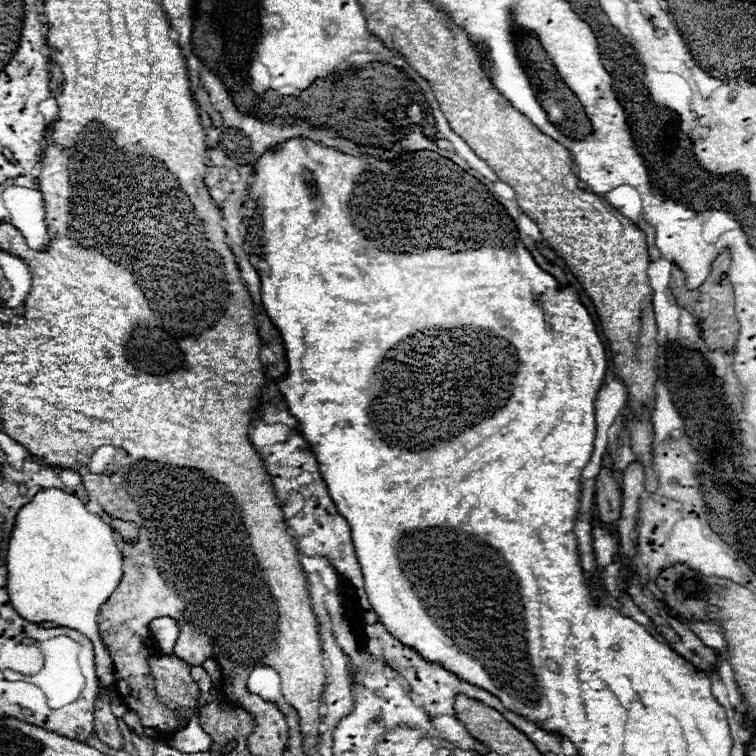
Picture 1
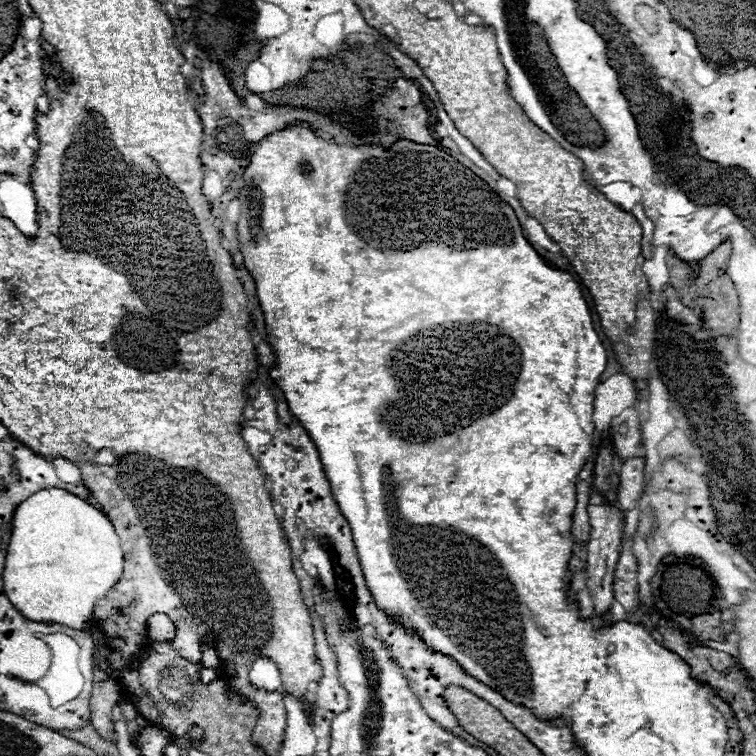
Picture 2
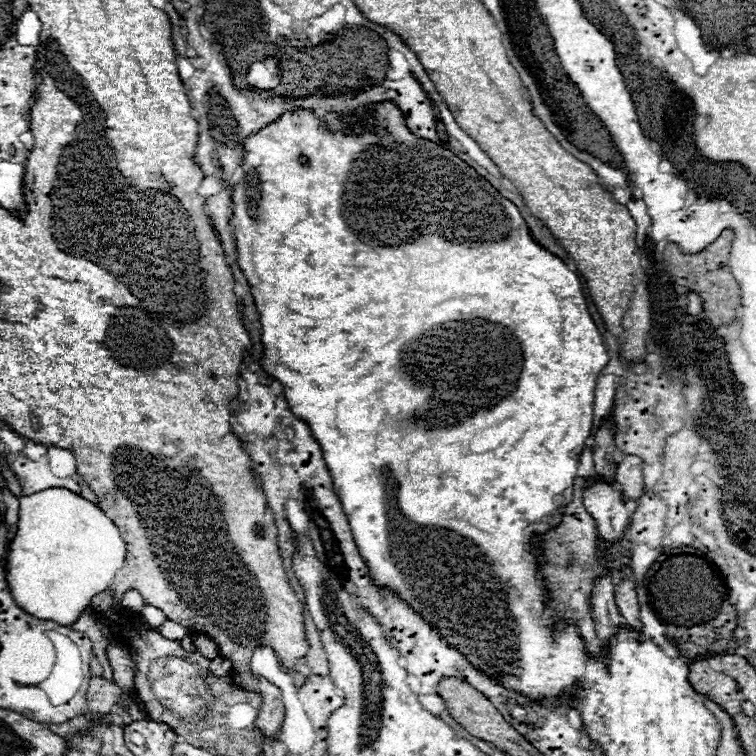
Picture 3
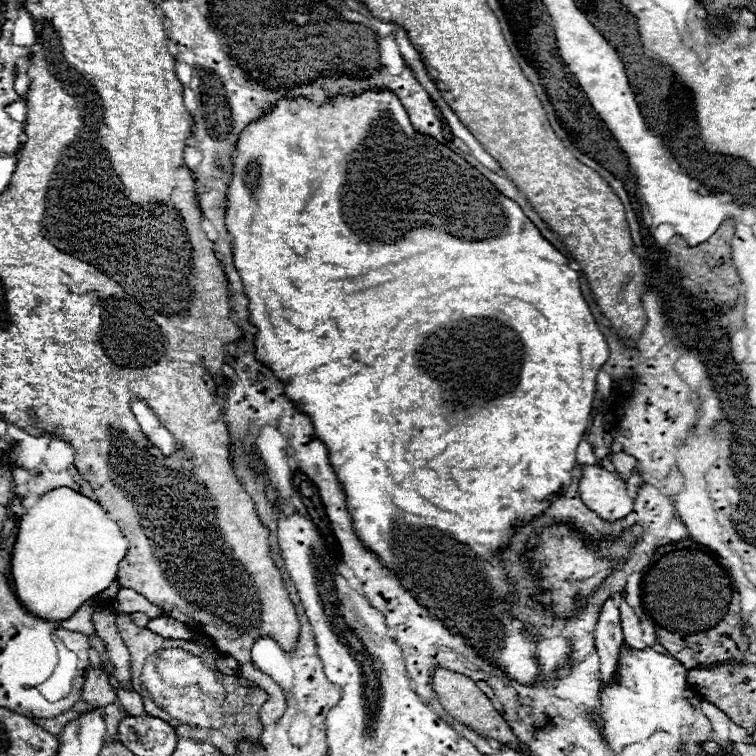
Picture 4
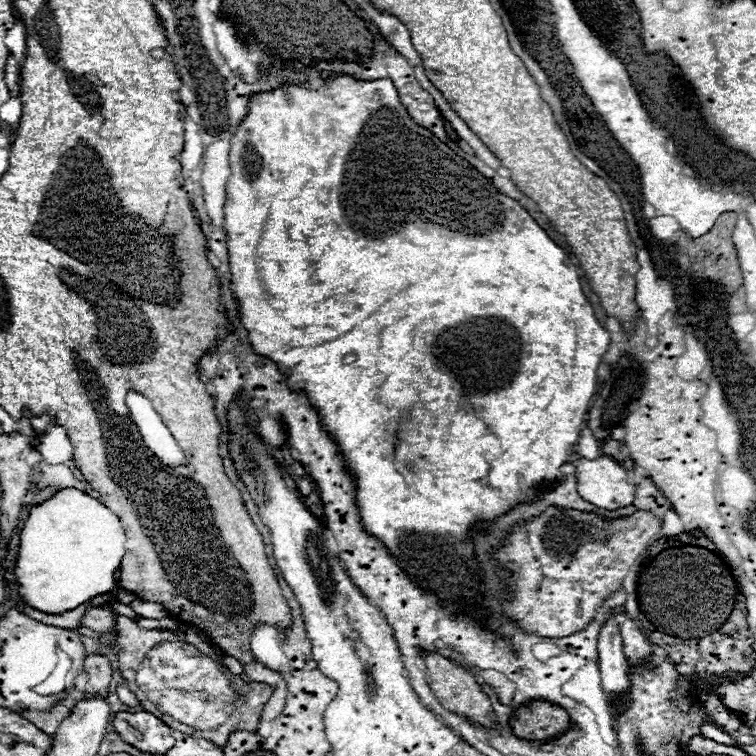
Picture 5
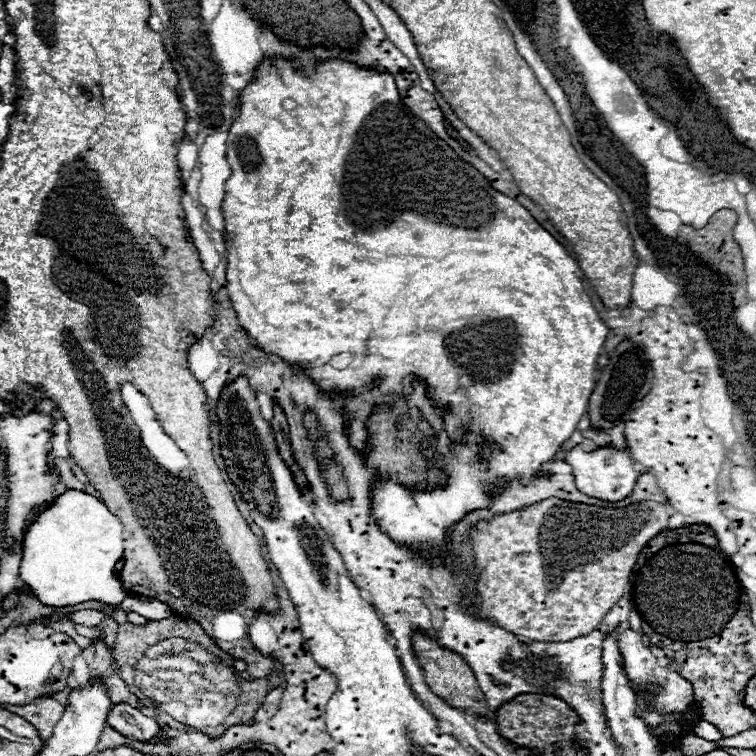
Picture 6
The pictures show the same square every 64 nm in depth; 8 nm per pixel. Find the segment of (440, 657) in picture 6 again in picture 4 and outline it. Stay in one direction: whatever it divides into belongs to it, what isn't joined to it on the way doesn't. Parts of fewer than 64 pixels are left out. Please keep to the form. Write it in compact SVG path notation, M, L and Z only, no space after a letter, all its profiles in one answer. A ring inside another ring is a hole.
M438 666L438 668L434 670L432 688L434 688L434 692L438 694L440 704L444 706L444 710L446 710L452 718L456 718L458 722L470 726L472 730L476 730L476 732L482 734L482 736L490 736L490 738L494 738L494 740L506 744L506 746L512 748L512 750L518 748L518 740L516 740L516 736L512 734L512 730L508 728L508 724L506 724L506 722L502 720L502 716L494 710L494 706L492 706L492 702L488 700L488 696L486 696L468 676L456 674L456 672L452 672L452 670L446 670L446 668L440 668L440 666Z

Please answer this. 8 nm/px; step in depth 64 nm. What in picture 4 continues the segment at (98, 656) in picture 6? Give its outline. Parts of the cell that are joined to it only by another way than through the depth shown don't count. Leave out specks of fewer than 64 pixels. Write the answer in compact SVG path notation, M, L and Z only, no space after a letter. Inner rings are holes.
M88 666L86 670L86 682L82 688L82 698L90 706L106 706L116 700L116 690L110 686L110 678L104 668Z

